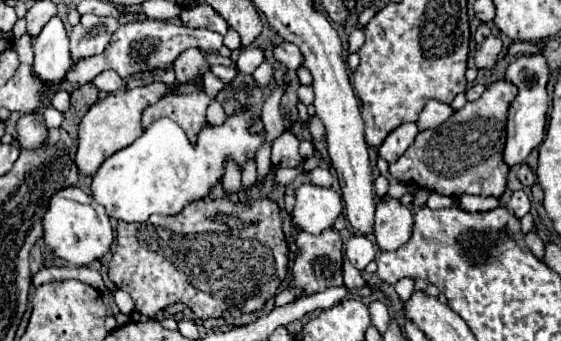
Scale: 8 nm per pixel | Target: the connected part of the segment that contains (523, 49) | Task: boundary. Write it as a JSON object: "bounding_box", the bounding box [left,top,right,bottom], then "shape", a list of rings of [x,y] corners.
{"bounding_box":[506,41,542,55],"shape":[[[514,41],[508,49],[506,49],[508,55],[528,55],[528,53],[542,53],[542,49],[534,43],[528,43],[528,41]]]}

